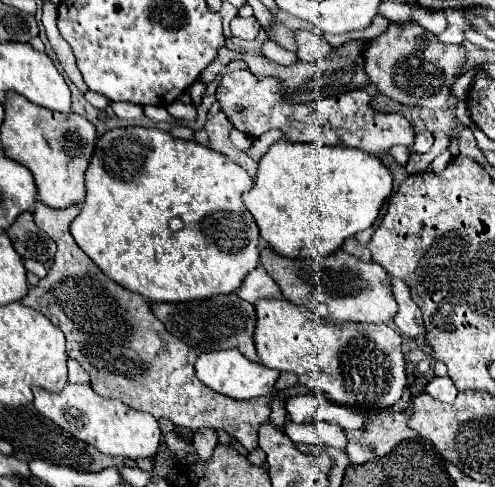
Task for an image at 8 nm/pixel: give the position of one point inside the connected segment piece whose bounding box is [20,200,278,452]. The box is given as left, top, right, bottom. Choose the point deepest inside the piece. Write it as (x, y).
(111, 332)

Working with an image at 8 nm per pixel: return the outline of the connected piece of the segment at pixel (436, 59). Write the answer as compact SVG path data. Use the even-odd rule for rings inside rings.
M392 24L384 34L370 40L364 52L366 74L380 94L404 106L428 110L450 110L450 86L458 80L468 56L464 46L440 42L436 34L428 32L420 24Z

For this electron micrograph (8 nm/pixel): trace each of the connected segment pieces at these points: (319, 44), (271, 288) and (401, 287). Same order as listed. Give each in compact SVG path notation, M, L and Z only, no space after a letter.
M298 30L296 40L298 40L298 58L300 60L306 60L306 62L320 60L322 62L334 54L334 46L330 46L324 38L320 38L308 30Z
M258 264L256 270L252 270L246 280L242 282L242 286L236 292L242 300L246 302L256 302L260 298L280 298L282 292L278 288L278 284L268 276L268 272Z
M392 278L392 288L394 288L396 302L398 302L398 314L396 314L394 324L398 326L400 334L404 334L412 340L416 340L418 336L426 336L422 312L410 296L410 288L398 278Z

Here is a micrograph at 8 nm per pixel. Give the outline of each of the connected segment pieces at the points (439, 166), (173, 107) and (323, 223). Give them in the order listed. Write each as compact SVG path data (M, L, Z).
M444 152L444 154L440 154L432 164L430 164L430 172L434 172L434 174L440 174L440 172L444 172L444 168L450 164L450 160L452 160L452 154L450 152Z
M176 100L166 106L169 114L180 120L194 120L197 117L197 112L192 104L185 104L180 100Z
M280 140L260 158L254 186L242 198L260 228L260 238L272 252L282 258L320 258L334 254L346 238L372 226L390 192L392 174L376 156L368 156L356 148Z

